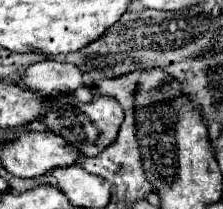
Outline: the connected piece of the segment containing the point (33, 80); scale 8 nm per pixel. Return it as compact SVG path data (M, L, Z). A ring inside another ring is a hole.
M54 58L30 64L24 74L20 74L20 78L24 80L26 88L44 96L58 92L74 94L78 88L84 88L82 72L74 64L58 62Z

